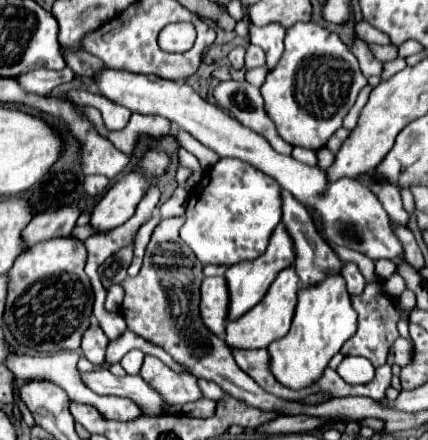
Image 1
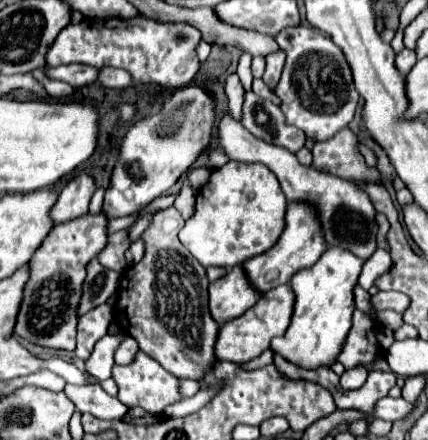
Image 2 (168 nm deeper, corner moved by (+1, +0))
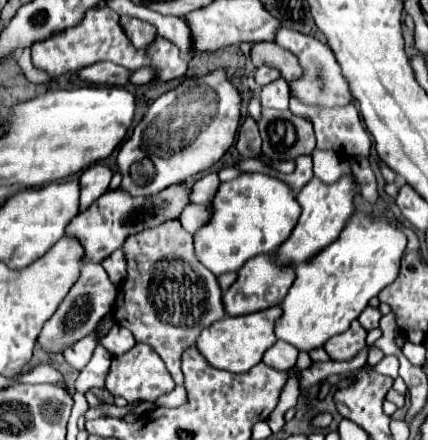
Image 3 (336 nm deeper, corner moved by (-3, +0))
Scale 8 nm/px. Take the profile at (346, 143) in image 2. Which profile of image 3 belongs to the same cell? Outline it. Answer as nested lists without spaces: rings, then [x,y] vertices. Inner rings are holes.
[[[290,97],[290,111],[294,115],[300,115],[312,121],[316,139],[318,139],[318,145],[316,145],[318,149],[332,149],[336,153],[346,153],[346,155],[368,155],[372,141],[370,141],[366,127],[360,121],[358,109],[352,103],[344,107],[334,107],[334,109],[320,109],[320,107],[300,103],[296,97]]]

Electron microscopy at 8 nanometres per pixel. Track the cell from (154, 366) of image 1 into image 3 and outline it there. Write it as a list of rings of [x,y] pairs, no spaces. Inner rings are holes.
[[[136,343],[128,353],[118,355],[112,359],[110,371],[106,375],[106,383],[104,387],[114,395],[114,397],[124,397],[128,403],[132,401],[148,401],[154,403],[160,395],[170,393],[174,389],[174,381],[168,375],[168,369],[164,365],[164,361],[160,359],[160,355],[156,351],[152,351],[152,347],[144,345],[144,343]]]

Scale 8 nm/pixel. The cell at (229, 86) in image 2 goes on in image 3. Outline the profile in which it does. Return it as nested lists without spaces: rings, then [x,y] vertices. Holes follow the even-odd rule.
[[[246,117],[244,123],[240,125],[236,149],[240,151],[240,155],[244,159],[260,159],[262,157],[260,145],[262,145],[262,139],[260,139],[260,133],[258,133],[258,125],[254,123],[252,117]]]

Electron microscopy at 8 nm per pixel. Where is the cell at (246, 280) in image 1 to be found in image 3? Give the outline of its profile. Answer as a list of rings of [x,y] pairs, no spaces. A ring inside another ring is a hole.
[[[342,175],[332,185],[326,185],[318,177],[312,177],[312,181],[298,193],[298,203],[302,205],[300,221],[294,227],[288,241],[284,245],[280,245],[280,249],[276,251],[276,257],[282,263],[292,263],[292,265],[304,263],[306,259],[310,259],[310,255],[314,257],[318,251],[322,251],[326,245],[330,245],[334,239],[338,239],[346,221],[356,211],[356,205],[354,205],[356,193],[358,193],[358,187],[356,187],[356,181],[352,175]]]

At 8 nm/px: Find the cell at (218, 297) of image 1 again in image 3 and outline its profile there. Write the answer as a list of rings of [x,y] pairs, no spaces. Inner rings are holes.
[[[274,253],[258,255],[244,263],[244,267],[238,271],[236,283],[228,291],[224,291],[226,313],[228,315],[244,315],[244,313],[254,313],[254,311],[262,311],[262,309],[280,305],[284,295],[292,287],[292,283],[294,283],[294,267],[292,265],[280,265],[276,261]]]

